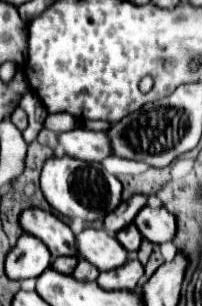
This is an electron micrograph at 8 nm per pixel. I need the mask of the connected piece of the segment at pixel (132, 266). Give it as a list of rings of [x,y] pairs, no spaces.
[[[128,258],[128,262],[122,264],[120,268],[100,272],[96,282],[104,290],[134,290],[142,274],[144,274],[142,264],[136,258]]]

